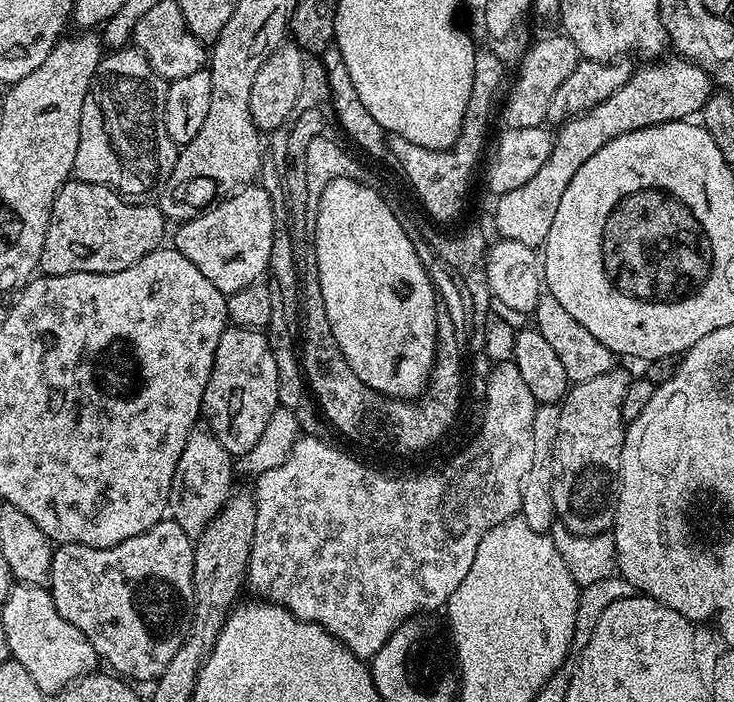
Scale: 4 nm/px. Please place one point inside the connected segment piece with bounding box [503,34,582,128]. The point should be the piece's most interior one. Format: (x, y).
(548, 64)

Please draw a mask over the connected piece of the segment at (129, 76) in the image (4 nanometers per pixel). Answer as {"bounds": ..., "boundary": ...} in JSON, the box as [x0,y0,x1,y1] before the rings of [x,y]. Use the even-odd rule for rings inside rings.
{"bounds":[72,46,178,198],"boundary":[[[125,46],[109,51],[100,61],[82,106],[78,154],[72,167],[75,179],[113,188],[125,198],[148,198],[151,192],[152,195],[159,193],[170,178],[178,155],[178,145],[170,138],[170,134],[166,134],[164,125],[168,86],[169,81],[155,72],[150,61],[137,47]]]}

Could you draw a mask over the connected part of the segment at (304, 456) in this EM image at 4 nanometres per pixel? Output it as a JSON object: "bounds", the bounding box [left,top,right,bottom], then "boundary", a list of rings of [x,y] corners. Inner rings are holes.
{"bounds":[247,363,538,662],"boundary":[[[497,363],[492,369],[493,372],[488,376],[488,389],[484,392],[484,417],[480,420],[480,429],[477,430],[476,437],[445,468],[440,468],[437,472],[420,472],[417,476],[387,476],[386,473],[347,456],[342,449],[327,444],[327,439],[301,435],[300,439],[294,442],[282,466],[274,466],[274,470],[266,470],[255,477],[256,525],[248,559],[247,587],[252,587],[260,595],[257,597],[267,598],[271,603],[287,608],[300,620],[319,624],[335,640],[343,642],[358,659],[365,662],[371,661],[372,656],[378,654],[378,650],[382,650],[382,646],[396,633],[401,624],[409,623],[419,612],[428,612],[431,608],[443,609],[454,590],[458,590],[462,578],[466,578],[470,565],[474,563],[474,554],[478,554],[478,542],[482,542],[482,538],[486,538],[486,534],[494,530],[494,526],[511,520],[519,513],[522,502],[522,478],[526,470],[530,470],[530,462],[534,459],[532,427],[538,407],[534,394],[530,394],[522,374],[518,374],[516,363]]]}

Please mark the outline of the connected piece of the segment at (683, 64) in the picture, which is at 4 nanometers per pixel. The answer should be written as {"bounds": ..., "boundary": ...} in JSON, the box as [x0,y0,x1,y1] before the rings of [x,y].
{"bounds":[495,58,714,249],"boundary":[[[687,58],[668,59],[645,63],[648,64],[645,68],[637,67],[626,86],[610,94],[606,102],[559,125],[552,142],[552,153],[546,162],[542,162],[542,170],[538,170],[530,182],[518,186],[518,190],[510,190],[495,201],[497,230],[503,239],[539,249],[548,239],[554,213],[558,210],[562,194],[566,194],[566,186],[570,186],[574,174],[578,174],[578,170],[582,170],[586,161],[594,158],[594,154],[598,154],[606,142],[655,124],[688,120],[703,109],[704,103],[714,92],[711,76]]]}

